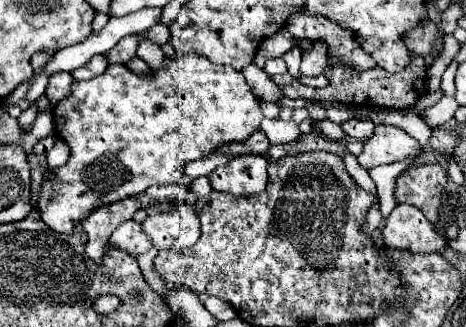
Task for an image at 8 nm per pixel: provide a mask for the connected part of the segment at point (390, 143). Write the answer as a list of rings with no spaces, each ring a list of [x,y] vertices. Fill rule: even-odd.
[[[376,125],[372,137],[366,141],[364,151],[358,155],[358,163],[364,169],[414,157],[420,153],[420,145],[406,131],[394,125]]]

